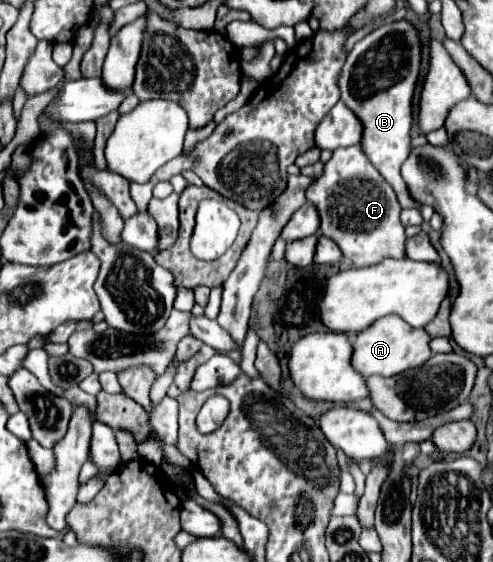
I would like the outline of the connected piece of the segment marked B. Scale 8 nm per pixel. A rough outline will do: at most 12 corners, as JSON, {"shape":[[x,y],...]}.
{"shape":[[388,22],[352,48],[338,86],[362,152],[410,198],[420,38]]}

